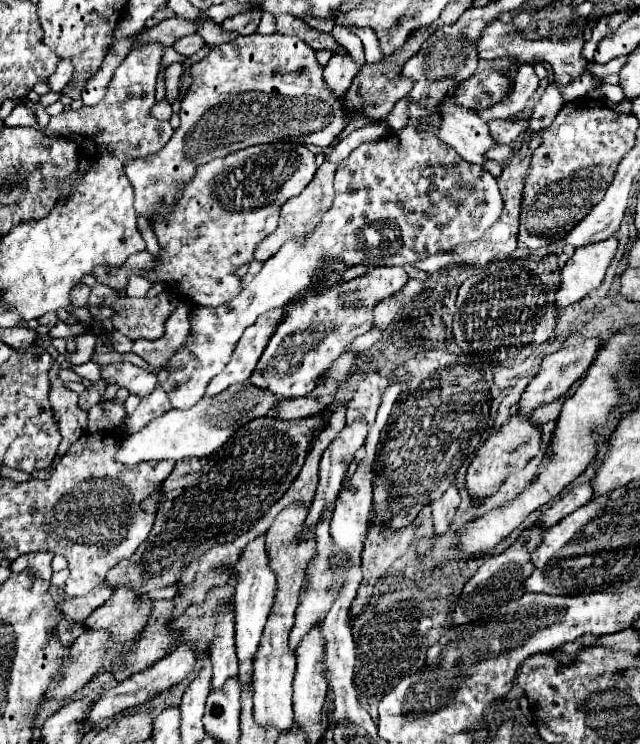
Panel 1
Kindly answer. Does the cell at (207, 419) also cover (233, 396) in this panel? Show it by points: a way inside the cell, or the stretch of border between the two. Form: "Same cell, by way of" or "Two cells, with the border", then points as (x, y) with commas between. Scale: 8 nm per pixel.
Same cell, by way of (227, 415)

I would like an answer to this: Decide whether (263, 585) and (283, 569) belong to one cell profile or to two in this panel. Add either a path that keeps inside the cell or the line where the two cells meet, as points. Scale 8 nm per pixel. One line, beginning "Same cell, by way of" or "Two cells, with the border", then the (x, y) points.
Two cells, with the border (254, 664), (254, 657), (257, 653), (263, 630), (267, 623), (267, 616), (273, 607), (276, 594), (276, 576), (269, 566), (265, 534)

